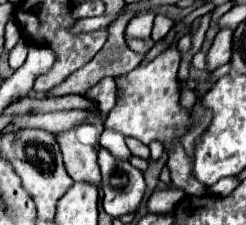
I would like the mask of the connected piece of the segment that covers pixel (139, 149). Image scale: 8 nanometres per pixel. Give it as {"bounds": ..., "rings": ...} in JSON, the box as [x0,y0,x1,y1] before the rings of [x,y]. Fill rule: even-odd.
{"bounds":[125,137,149,159],"rings":[[[127,137],[127,139],[125,139],[125,143],[127,143],[127,147],[129,147],[131,155],[141,157],[141,159],[149,159],[149,147],[147,147],[147,145],[143,145],[141,141],[131,139],[131,137]]]}

